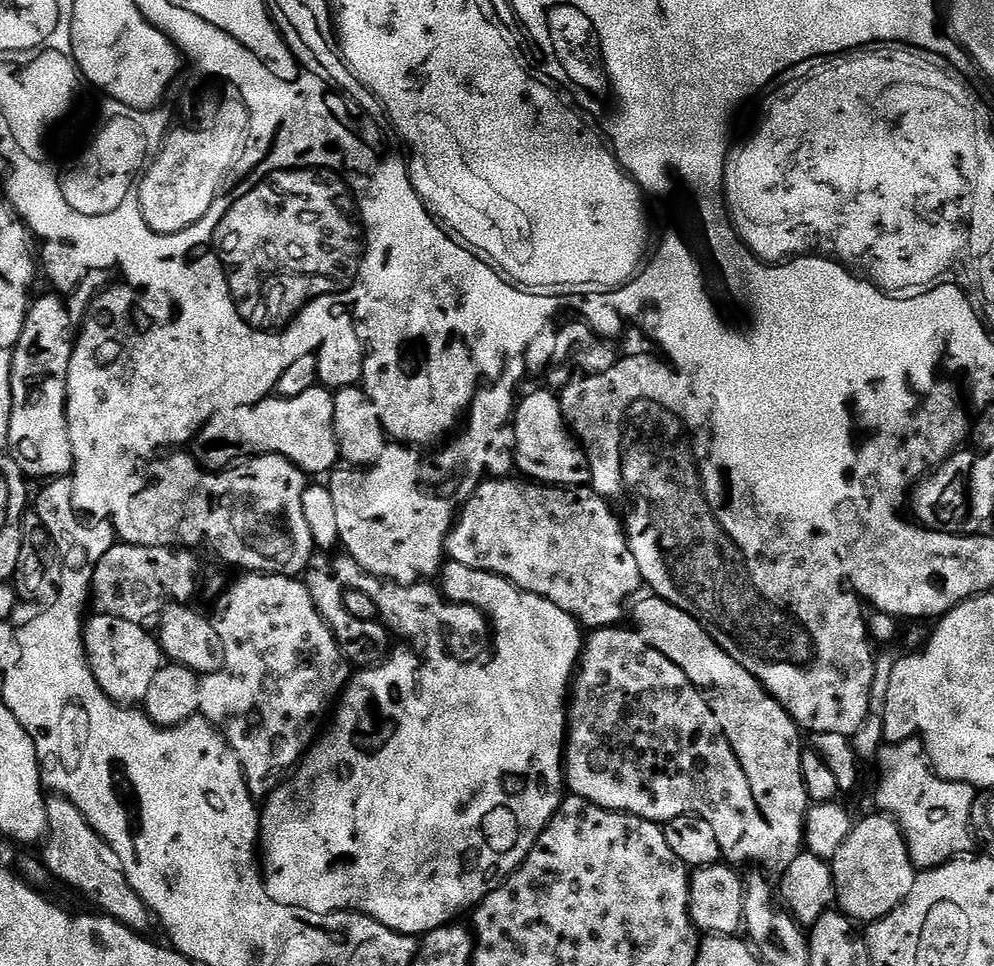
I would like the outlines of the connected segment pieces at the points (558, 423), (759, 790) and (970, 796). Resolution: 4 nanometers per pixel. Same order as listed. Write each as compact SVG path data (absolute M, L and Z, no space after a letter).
M538 390L530 395L528 395L514 410L513 423L512 423L512 435L514 434L514 440L516 442L516 462L519 468L523 471L521 472L525 477L529 479L538 481L539 483L548 483L553 486L560 486L563 480L568 480L568 487L570 487L570 480L572 480L572 487L583 487L589 485L592 479L592 471L589 468L589 460L586 451L579 444L579 441L573 436L571 429L567 421L564 419L564 411L560 404L559 397L553 392L553 394L548 390Z
M651 599L644 600L637 606L635 627L651 648L666 654L666 658L670 658L670 662L677 664L686 674L686 678L690 678L694 687L699 688L707 696L742 770L746 770L750 790L754 790L754 800L758 802L758 808L770 822L770 828L776 835L777 845L784 847L785 844L788 848L799 849L804 844L804 819L808 817L810 807L806 782L802 778L802 754L805 745L800 744L800 736L802 737L800 725L764 689L763 684L752 677L750 670L746 670L734 657L726 654L726 650L718 647L712 635L700 625L699 620L693 618L689 612L668 604L665 600Z
M919 738L881 747L878 753L879 760L881 766L888 769L885 770L884 777L876 788L876 804L880 807L877 809L891 816L904 831L904 841L908 843L908 853L915 868L918 870L937 868L973 851L972 807L978 795L977 789L970 784L943 780L932 767L932 761L928 759L924 750L924 742Z

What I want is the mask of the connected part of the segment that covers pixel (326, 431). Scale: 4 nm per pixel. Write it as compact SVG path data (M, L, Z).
M315 386L292 398L271 396L262 400L258 410L250 412L246 409L240 414L246 414L246 422L240 426L238 436L204 438L210 444L222 444L220 448L212 450L191 447L191 455L195 456L201 467L220 470L241 458L260 455L284 456L311 475L326 474L337 467L340 455L336 434L335 395L327 387Z

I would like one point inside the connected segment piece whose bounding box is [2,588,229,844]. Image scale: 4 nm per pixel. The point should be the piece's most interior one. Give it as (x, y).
(77, 729)

